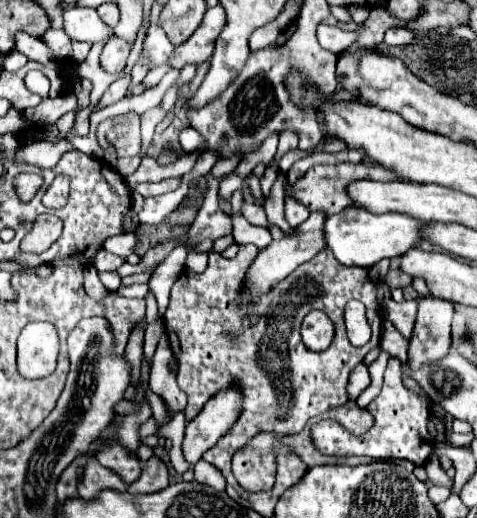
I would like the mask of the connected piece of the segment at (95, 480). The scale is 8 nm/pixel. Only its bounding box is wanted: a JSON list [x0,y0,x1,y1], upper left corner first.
[79,458,127,502]

